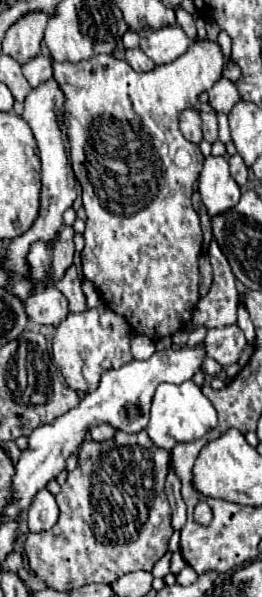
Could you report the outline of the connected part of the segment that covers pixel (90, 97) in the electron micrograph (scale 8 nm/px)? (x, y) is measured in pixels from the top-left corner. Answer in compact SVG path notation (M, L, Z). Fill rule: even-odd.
M199 40L195 42L181 58L177 58L171 64L165 66L155 66L151 72L135 72L125 60L117 60L111 54L97 54L89 60L83 62L51 62L53 64L53 78L59 82L59 88L65 94L65 104L63 104L63 128L69 140L69 160L75 172L75 178L79 180L83 188L83 208L87 212L87 228L85 228L85 248L81 252L81 262L83 262L83 276L93 282L93 286L99 290L103 302L115 312L121 314L129 326L133 328L135 334L143 334L151 340L159 340L163 336L171 336L177 330L183 330L191 322L191 314L195 310L195 304L199 300L199 268L197 260L201 254L201 226L199 226L199 216L193 210L191 196L193 196L193 184L201 172L203 166L203 154L199 152L199 146L193 142L185 140L185 136L179 130L179 114L187 108L197 108L199 106L199 96L201 92L209 92L211 86L223 78L223 72L231 64L231 58L221 52L221 46L211 40ZM179 150L189 152L191 164L187 166L177 166L175 156Z

